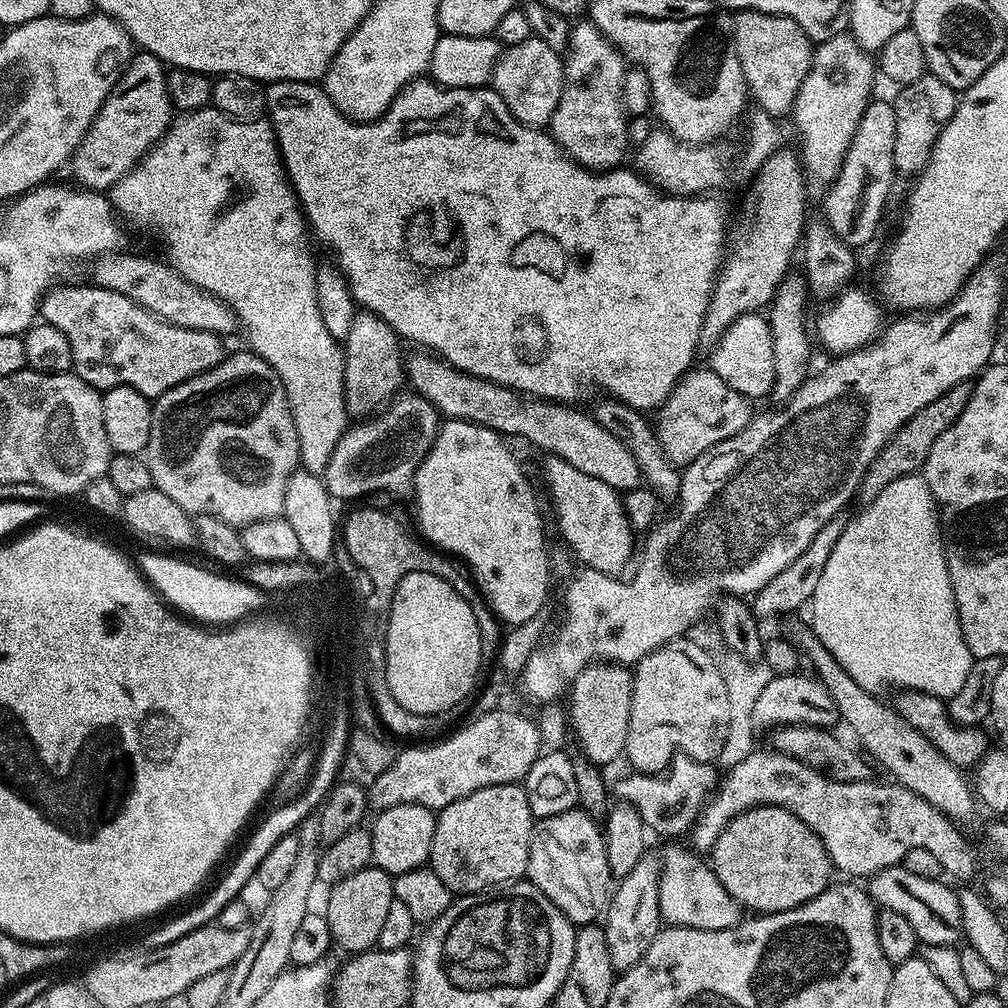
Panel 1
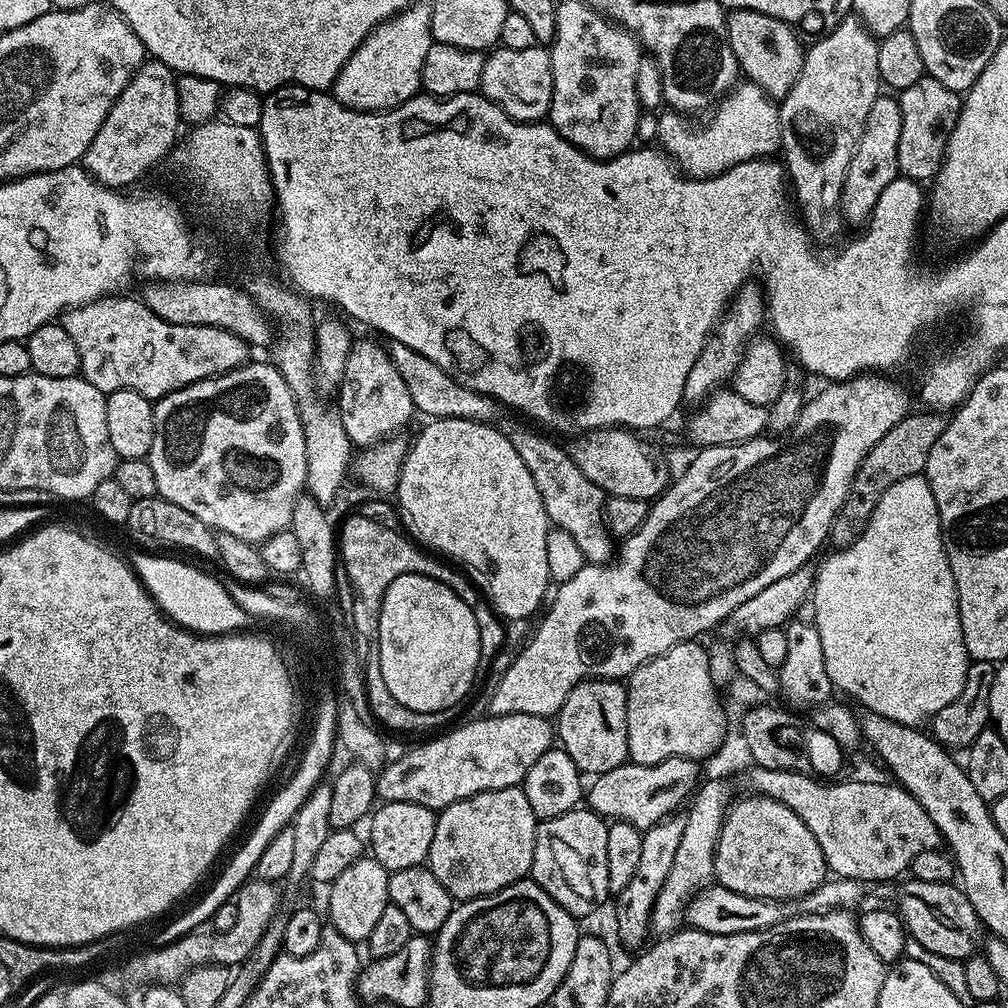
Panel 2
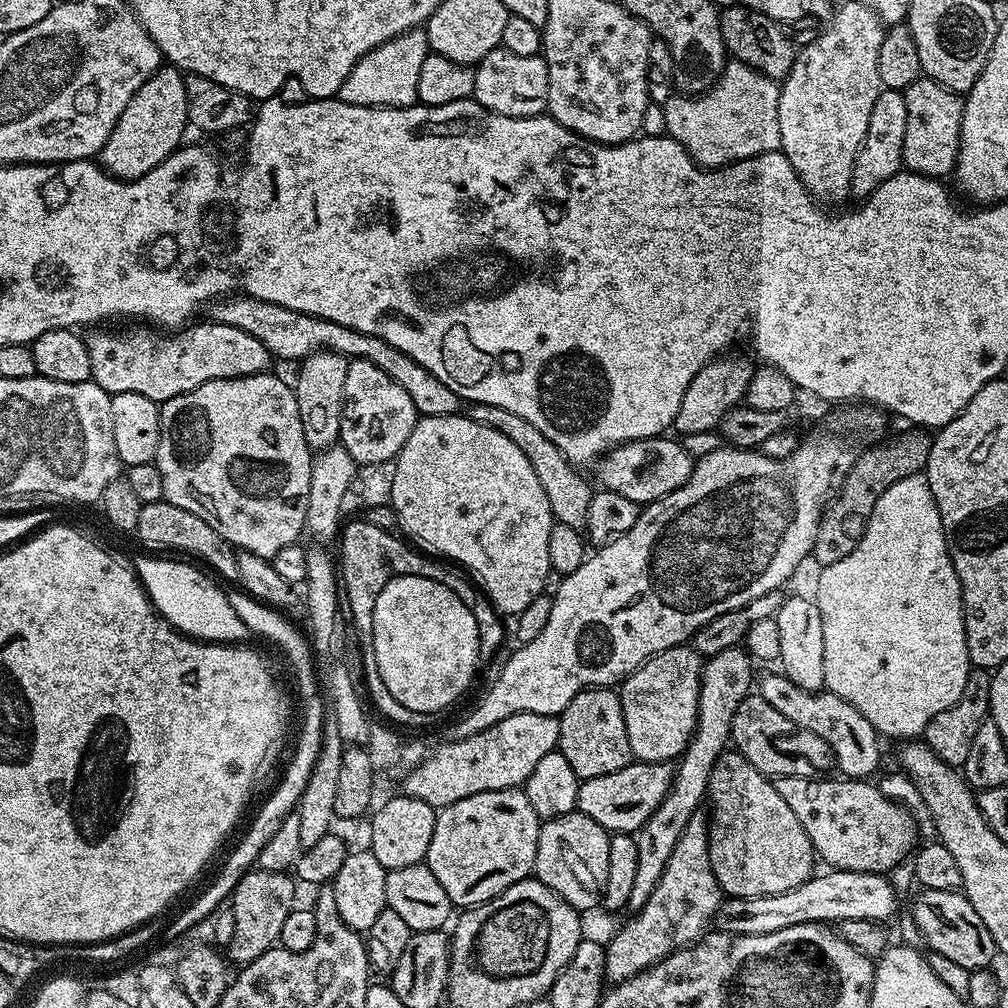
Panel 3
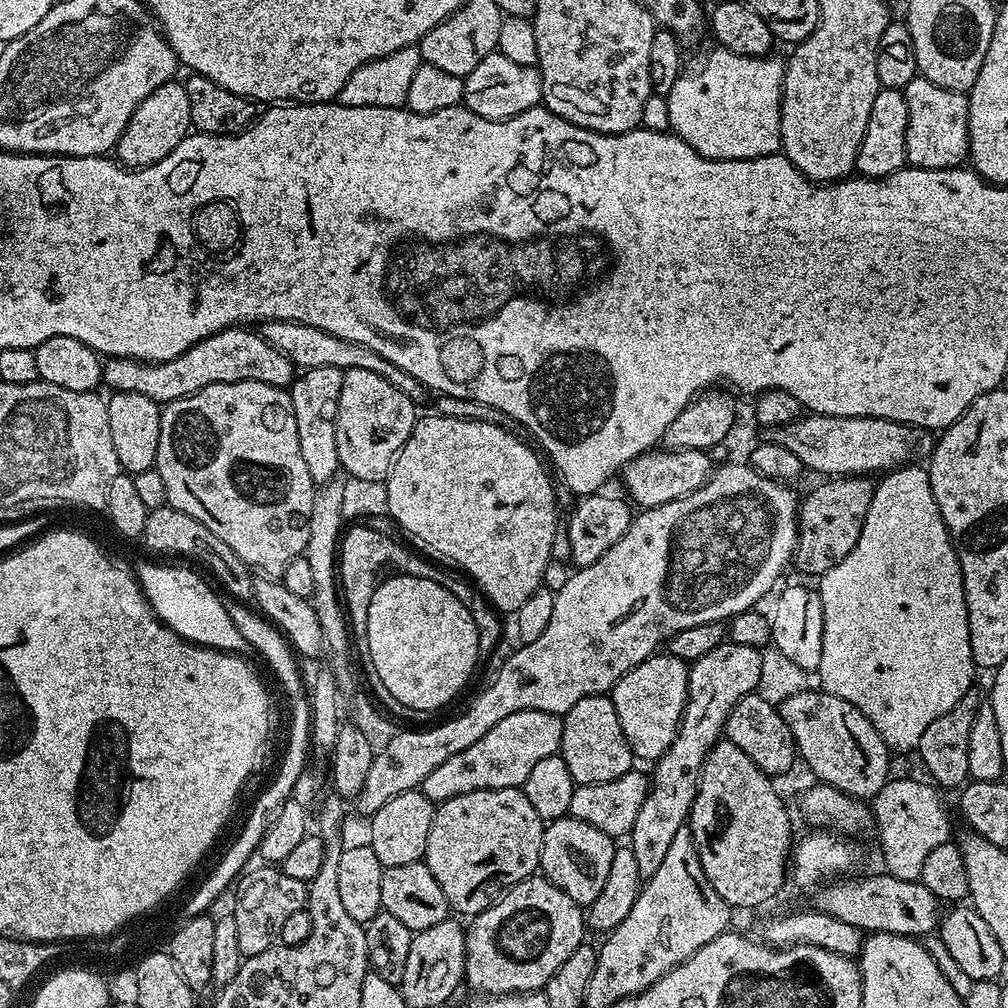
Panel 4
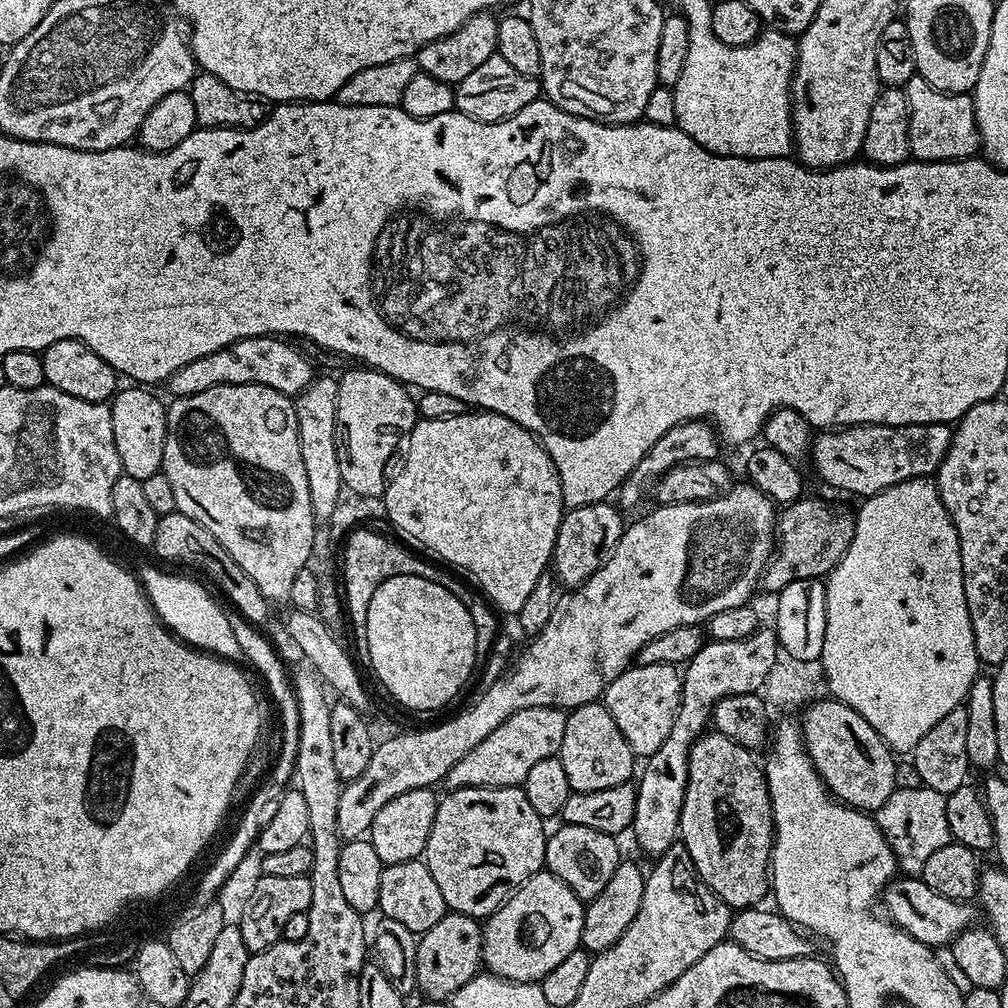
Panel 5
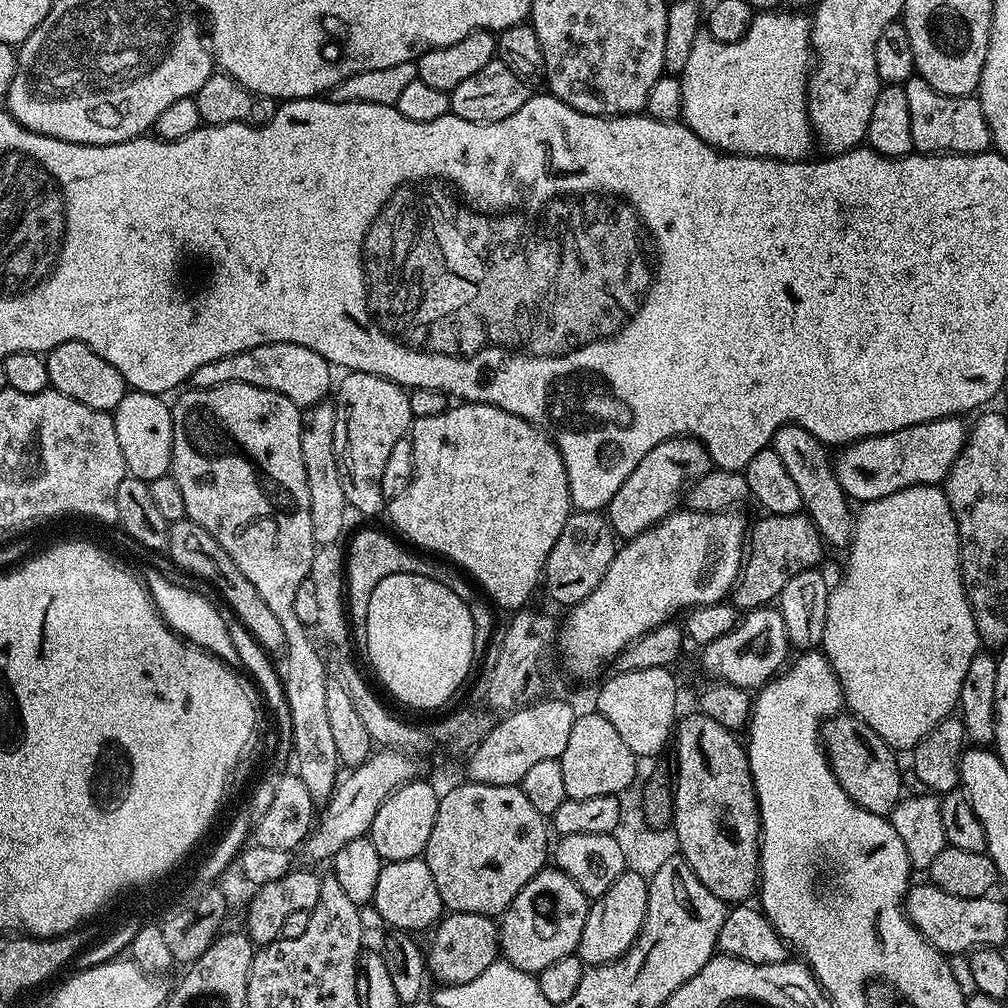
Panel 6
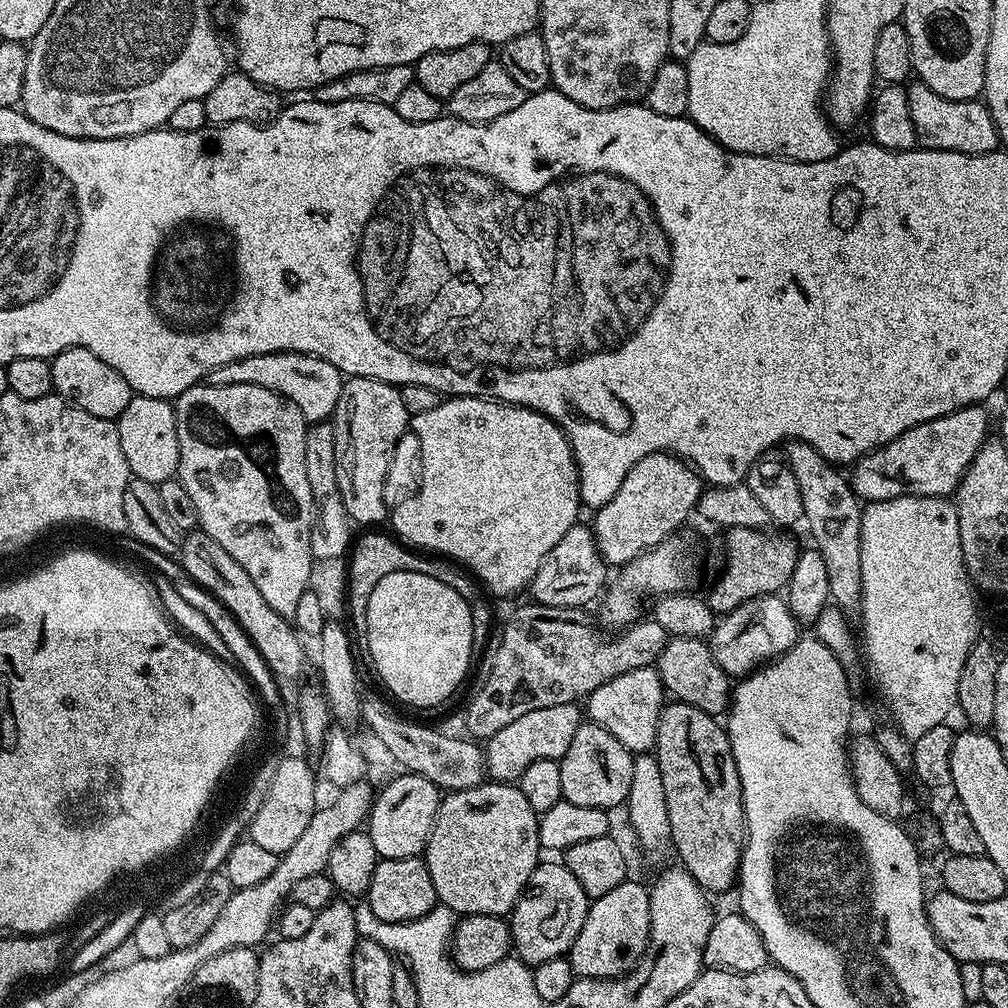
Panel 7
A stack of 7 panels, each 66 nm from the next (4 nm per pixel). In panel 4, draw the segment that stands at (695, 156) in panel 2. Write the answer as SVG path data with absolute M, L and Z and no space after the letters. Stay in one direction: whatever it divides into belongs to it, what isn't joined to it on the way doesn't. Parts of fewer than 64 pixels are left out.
M719 46L713 47L713 49L713 52L693 72L681 71L678 82L674 82L674 90L670 90L670 94L667 96L670 106L670 131L672 135L682 138L682 142L686 142L686 146L698 150L700 156L705 156L711 160L749 160L759 156L777 155L782 148L780 142L780 99L784 89L785 61L783 59L775 60L775 55L772 54L767 56L743 56Z

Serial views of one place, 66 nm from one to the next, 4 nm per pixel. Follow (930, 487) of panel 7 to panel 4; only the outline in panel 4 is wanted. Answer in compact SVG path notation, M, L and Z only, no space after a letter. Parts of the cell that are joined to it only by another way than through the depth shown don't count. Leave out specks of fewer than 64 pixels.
M808 414L771 429L770 440L771 443L790 450L807 471L809 468L812 472L821 472L821 477L824 478L872 478L877 474L887 474L931 457L934 447L934 436L929 429L914 428L911 424L873 416Z

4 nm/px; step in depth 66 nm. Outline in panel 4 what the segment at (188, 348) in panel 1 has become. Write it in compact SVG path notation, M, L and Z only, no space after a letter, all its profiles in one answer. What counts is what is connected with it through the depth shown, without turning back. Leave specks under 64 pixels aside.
M237 326L235 328L224 328L218 334L210 338L198 341L194 346L190 346L188 352L182 353L178 358L167 360L165 364L150 364L133 360L131 358L112 358L104 364L103 383L109 384L112 392L133 392L134 394L146 394L146 398L155 400L157 404L163 406L172 400L180 400L184 396L194 394L211 384L221 384L222 382L266 382L275 388L287 389L294 379L294 365L286 354L274 350L270 342L260 335L259 331L248 326Z

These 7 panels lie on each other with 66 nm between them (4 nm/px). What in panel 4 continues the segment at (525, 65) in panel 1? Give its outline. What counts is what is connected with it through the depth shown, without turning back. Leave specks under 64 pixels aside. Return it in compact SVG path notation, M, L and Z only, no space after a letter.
M491 52L468 76L464 77L463 107L487 120L508 120L537 107L542 100L542 78L539 67L518 66L500 52Z

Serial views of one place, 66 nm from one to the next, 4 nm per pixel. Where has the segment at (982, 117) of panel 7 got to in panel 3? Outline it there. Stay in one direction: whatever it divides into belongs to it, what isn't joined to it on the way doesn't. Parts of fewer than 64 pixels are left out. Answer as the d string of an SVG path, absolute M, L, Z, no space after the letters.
M921 78L903 89L906 98L906 139L902 142L904 168L923 176L948 178L955 173L960 153L964 100L937 80Z

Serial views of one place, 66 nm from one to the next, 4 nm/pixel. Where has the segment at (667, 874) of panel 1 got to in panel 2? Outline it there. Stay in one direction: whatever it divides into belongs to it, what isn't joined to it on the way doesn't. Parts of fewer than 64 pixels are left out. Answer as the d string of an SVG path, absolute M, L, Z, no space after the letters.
M839 878L825 879L810 894L800 897L799 900L763 900L750 898L746 894L738 894L729 888L723 888L719 882L701 888L689 901L684 909L685 921L691 927L709 932L710 934L742 934L743 932L757 932L773 928L778 922L788 919L789 916L801 914L818 914L819 912L834 912L837 910L855 909L865 885L858 880L842 880Z

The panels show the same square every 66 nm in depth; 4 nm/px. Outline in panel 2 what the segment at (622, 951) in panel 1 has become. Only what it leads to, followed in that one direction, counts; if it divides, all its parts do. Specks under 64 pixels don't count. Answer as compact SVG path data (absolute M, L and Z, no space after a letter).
M680 814L666 816L654 826L643 829L642 851L640 851L638 866L634 870L634 878L630 878L626 890L617 892L614 896L616 932L620 935L621 942L628 948L639 949L649 939L647 936L650 936L654 902L658 898L658 890L662 890L666 882L666 874L670 874L670 866L674 866L674 854L682 842L683 829L684 816Z

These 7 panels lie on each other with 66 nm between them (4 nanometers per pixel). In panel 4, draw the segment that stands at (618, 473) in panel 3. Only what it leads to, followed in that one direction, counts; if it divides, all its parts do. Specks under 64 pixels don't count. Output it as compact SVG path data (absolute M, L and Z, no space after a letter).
M684 448L660 451L644 452L622 469L624 488L629 492L627 495L631 503L641 509L662 506L666 502L674 502L674 498L682 498L698 490L714 471L714 463L712 464L711 455L708 452L698 450L688 452Z

